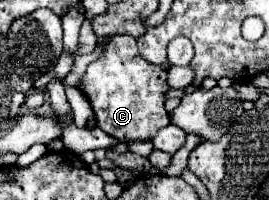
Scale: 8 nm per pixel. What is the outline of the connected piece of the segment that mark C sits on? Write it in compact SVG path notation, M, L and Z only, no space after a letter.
M114 36L106 44L102 58L88 66L80 90L90 100L98 128L120 142L152 140L160 128L170 124L170 114L164 108L166 92L170 90L166 68L148 64L140 56L132 36Z

